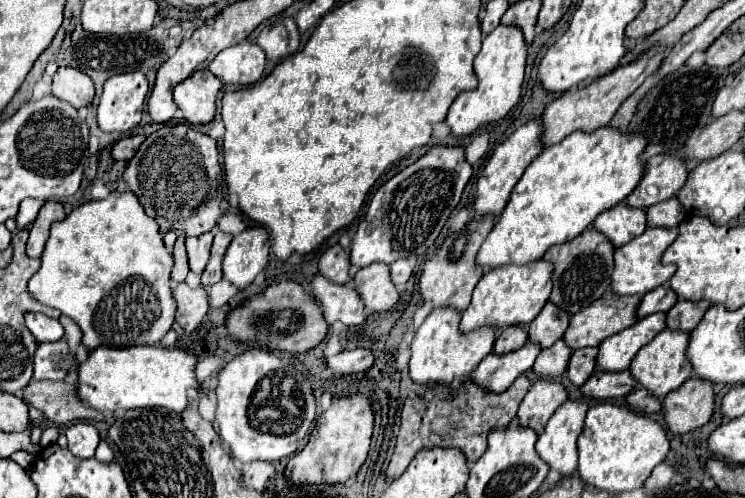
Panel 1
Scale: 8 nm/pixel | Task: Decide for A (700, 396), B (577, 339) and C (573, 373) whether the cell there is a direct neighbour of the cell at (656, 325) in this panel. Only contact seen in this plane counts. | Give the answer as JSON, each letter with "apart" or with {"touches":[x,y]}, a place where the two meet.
{"A":"apart","B":{"touches":[616,333]},"C":{"touches":[596,357]}}

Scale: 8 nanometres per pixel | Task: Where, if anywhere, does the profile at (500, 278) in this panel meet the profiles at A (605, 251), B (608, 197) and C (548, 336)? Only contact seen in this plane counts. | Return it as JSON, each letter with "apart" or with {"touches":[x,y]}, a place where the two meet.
{"A":{"touches":[550,277]},"B":{"touches":[513,264]},"C":{"touches":[536,315]}}

